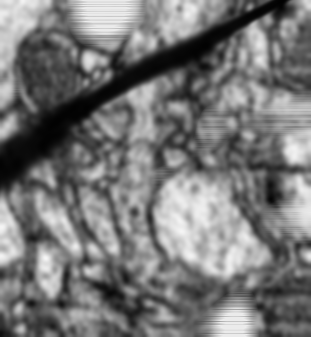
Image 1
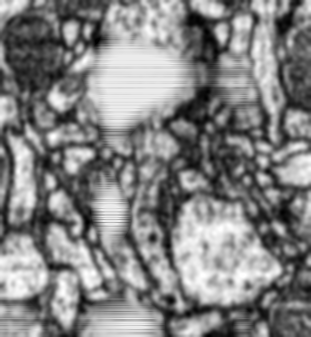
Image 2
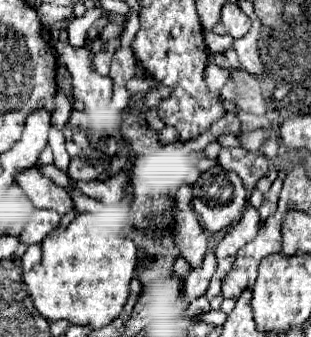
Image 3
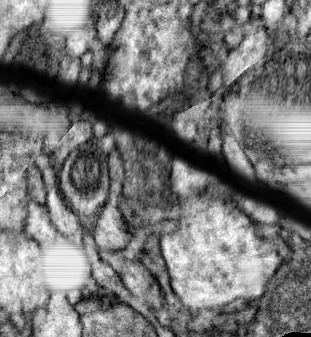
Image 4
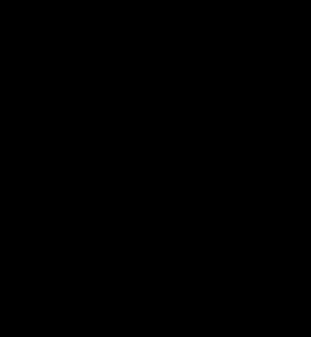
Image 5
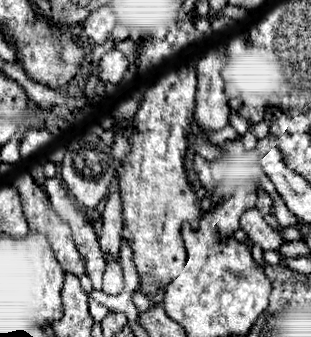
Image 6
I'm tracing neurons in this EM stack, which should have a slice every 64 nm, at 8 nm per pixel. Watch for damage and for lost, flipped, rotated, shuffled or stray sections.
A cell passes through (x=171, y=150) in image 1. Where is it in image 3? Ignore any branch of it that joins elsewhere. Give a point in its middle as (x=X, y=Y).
(x=110, y=192)

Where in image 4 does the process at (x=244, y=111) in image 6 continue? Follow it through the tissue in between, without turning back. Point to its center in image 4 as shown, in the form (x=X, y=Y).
(x=215, y=137)

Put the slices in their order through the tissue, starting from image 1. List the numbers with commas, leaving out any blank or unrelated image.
1, 2, 4, 3, 6

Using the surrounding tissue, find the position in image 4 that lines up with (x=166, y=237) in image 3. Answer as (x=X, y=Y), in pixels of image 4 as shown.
(x=131, y=234)

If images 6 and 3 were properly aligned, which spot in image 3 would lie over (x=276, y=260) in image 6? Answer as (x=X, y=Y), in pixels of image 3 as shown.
(x=15, y=258)

